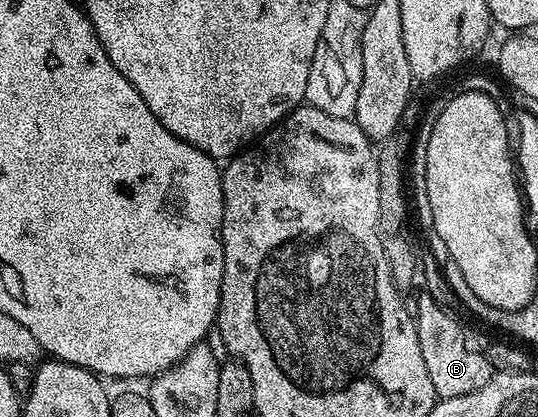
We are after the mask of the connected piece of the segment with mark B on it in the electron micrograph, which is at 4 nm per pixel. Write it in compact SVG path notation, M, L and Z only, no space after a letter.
M426 292L419 294L417 310L415 306L419 352L423 352L423 364L427 364L427 376L431 376L438 399L463 396L483 388L495 373L484 349L469 342L465 326L453 315L455 313L435 304L435 300Z

